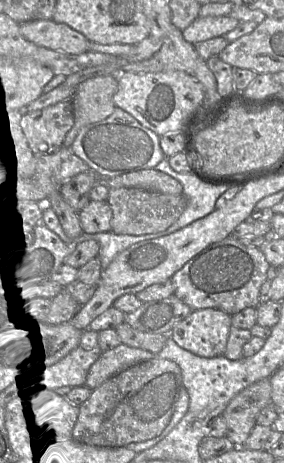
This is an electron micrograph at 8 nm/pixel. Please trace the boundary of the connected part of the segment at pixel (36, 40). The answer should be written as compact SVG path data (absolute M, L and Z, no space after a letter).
M53 19L20 23L19 31L26 40L50 50L68 54L89 51L90 41L82 33Z

